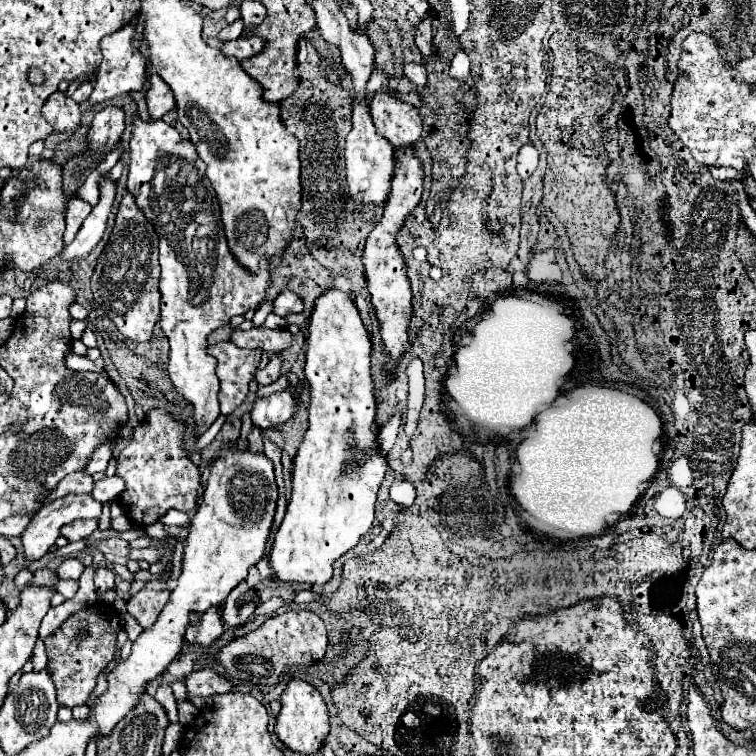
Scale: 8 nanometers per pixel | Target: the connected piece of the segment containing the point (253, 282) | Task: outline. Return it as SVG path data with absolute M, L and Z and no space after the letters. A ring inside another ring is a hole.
M132 119L128 191L132 191L160 237L160 327L170 339L168 373L174 389L194 407L196 433L200 435L220 415L216 359L206 353L206 337L234 315L244 315L262 303L270 285L270 269L262 261L258 273L246 273L234 261L226 245L216 193L206 179L204 161L198 157L192 141L184 139L162 119Z

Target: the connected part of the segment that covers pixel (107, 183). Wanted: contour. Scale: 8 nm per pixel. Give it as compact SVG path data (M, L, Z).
M104 175L100 181L100 203L96 207L92 207L92 213L84 219L76 239L62 249L60 259L72 261L78 257L86 257L98 245L98 241L102 239L102 233L106 229L106 219L112 211L114 193L116 193L116 183Z

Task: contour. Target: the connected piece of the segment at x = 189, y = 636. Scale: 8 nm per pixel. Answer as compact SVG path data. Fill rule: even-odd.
M212 609L210 615L202 617L200 625L190 625L190 629L186 631L186 641L190 645L208 647L222 635L222 631L224 631L224 625L220 619L220 609Z

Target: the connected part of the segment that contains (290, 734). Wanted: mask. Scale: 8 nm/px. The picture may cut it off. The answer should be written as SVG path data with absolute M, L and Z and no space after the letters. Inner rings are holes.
M292 679L288 683L288 687L284 689L282 697L280 697L280 703L282 703L282 711L278 715L278 721L276 721L276 735L278 739L290 749L290 751L296 751L296 753L304 753L304 755L312 755L316 751L322 749L324 745L324 739L328 735L328 711L326 711L326 703L324 699L320 697L318 689L306 681L300 681L300 679Z

